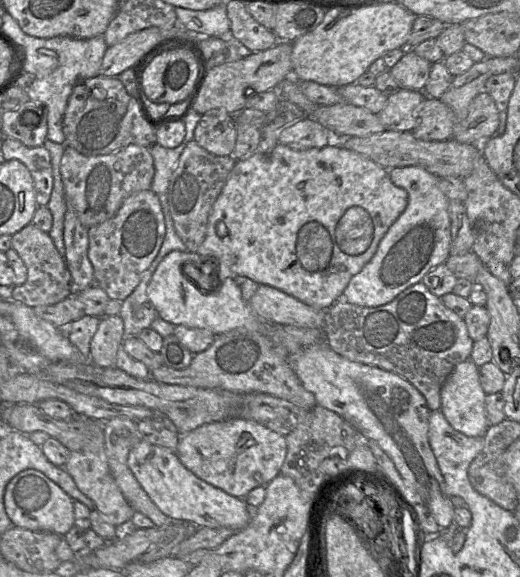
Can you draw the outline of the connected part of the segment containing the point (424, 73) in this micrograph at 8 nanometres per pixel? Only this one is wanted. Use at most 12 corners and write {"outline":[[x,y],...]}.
{"outline":[[406,49],[389,69],[400,89],[423,91],[432,64]]}

